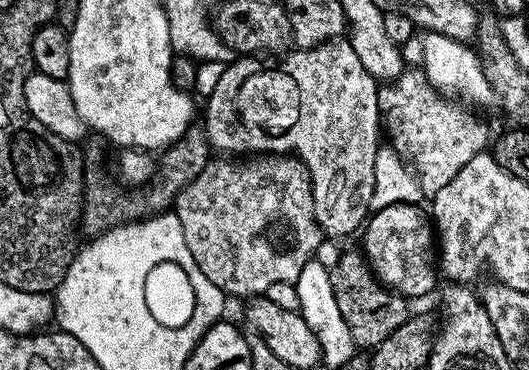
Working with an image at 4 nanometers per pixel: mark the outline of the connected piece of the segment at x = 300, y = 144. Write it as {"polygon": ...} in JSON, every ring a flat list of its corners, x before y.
{"polygon":[[336,39,327,41,324,45,319,45,315,49,304,49,295,51,290,54,290,57,295,60,295,77,299,77,299,89,303,89,303,117,304,121,299,121,299,125,295,125,295,129,291,129,291,133,283,133,283,129,235,129,235,89,239,89,239,85,243,85,243,81,223,81,219,78,217,86,207,96,205,103,205,120,203,125,206,129,209,144,212,150,216,152,225,151,227,155,235,155,231,153,243,153,251,151,253,155,278,155,277,153,295,153,300,157,298,160,302,162,306,170,310,173,310,185,317,185,319,189,327,189,327,193,331,193,331,189,335,189,335,193,339,193,339,189,351,189,351,193,355,193,355,189,359,189,359,181,371,181,371,169,376,162,377,151,381,146,379,133,381,137,381,93,379,97,380,86,377,84,375,77,369,75,369,71,365,71,365,67,361,65,361,59,357,57,357,51,353,51,350,40]]}

